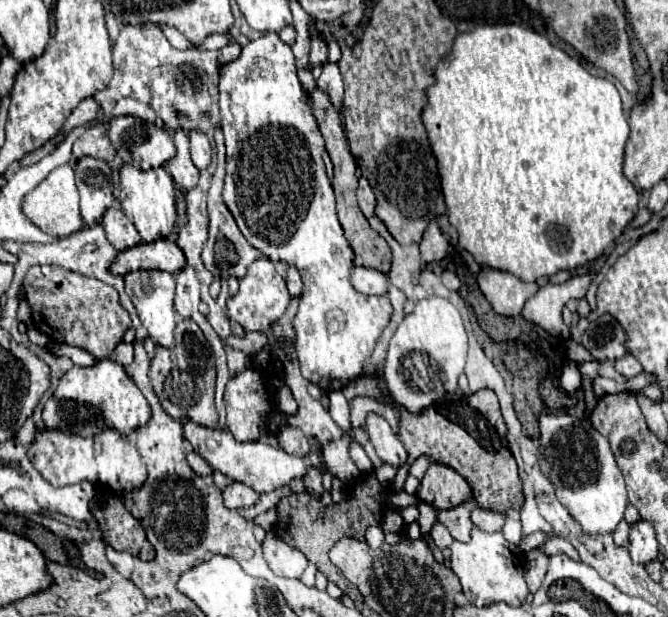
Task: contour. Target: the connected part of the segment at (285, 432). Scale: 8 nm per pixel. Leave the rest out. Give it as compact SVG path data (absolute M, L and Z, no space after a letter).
M285 426L279 434L277 434L277 440L279 440L279 446L293 454L293 456L305 456L309 454L311 446L309 446L309 438L295 426Z

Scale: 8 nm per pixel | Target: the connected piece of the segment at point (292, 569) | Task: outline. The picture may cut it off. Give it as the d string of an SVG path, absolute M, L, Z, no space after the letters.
M267 532L261 546L269 568L277 576L299 578L307 568L307 558L299 550L293 550L289 544L285 544L275 532Z

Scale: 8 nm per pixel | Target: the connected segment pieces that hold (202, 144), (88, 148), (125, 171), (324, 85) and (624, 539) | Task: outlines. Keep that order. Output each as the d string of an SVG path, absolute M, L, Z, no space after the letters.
M191 130L189 132L189 140L191 140L191 158L193 158L193 164L203 170L211 164L211 144L209 144L209 138L201 132L201 130Z
M95 124L85 130L85 134L73 144L73 158L79 160L83 156L93 156L105 162L115 158L115 148L107 138L107 124Z
M125 164L121 168L121 194L119 204L125 216L135 224L135 228L141 234L143 242L153 242L159 238L167 238L175 226L177 210L175 210L175 182L167 174L165 168L153 168L153 170L139 170L131 164Z
M323 64L323 72L321 76L317 78L317 88L323 90L325 94L329 94L329 100L331 104L335 106L337 112L341 112L341 100L343 100L343 80L341 80L341 74L339 74L339 68L337 64Z
M621 520L621 524L617 524L615 532L613 532L613 540L617 546L627 546L629 544L629 524L625 520Z

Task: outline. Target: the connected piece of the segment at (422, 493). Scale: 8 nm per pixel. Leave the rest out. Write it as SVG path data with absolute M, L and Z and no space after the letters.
M431 462L415 496L433 504L437 510L447 510L471 500L471 486L453 468Z

